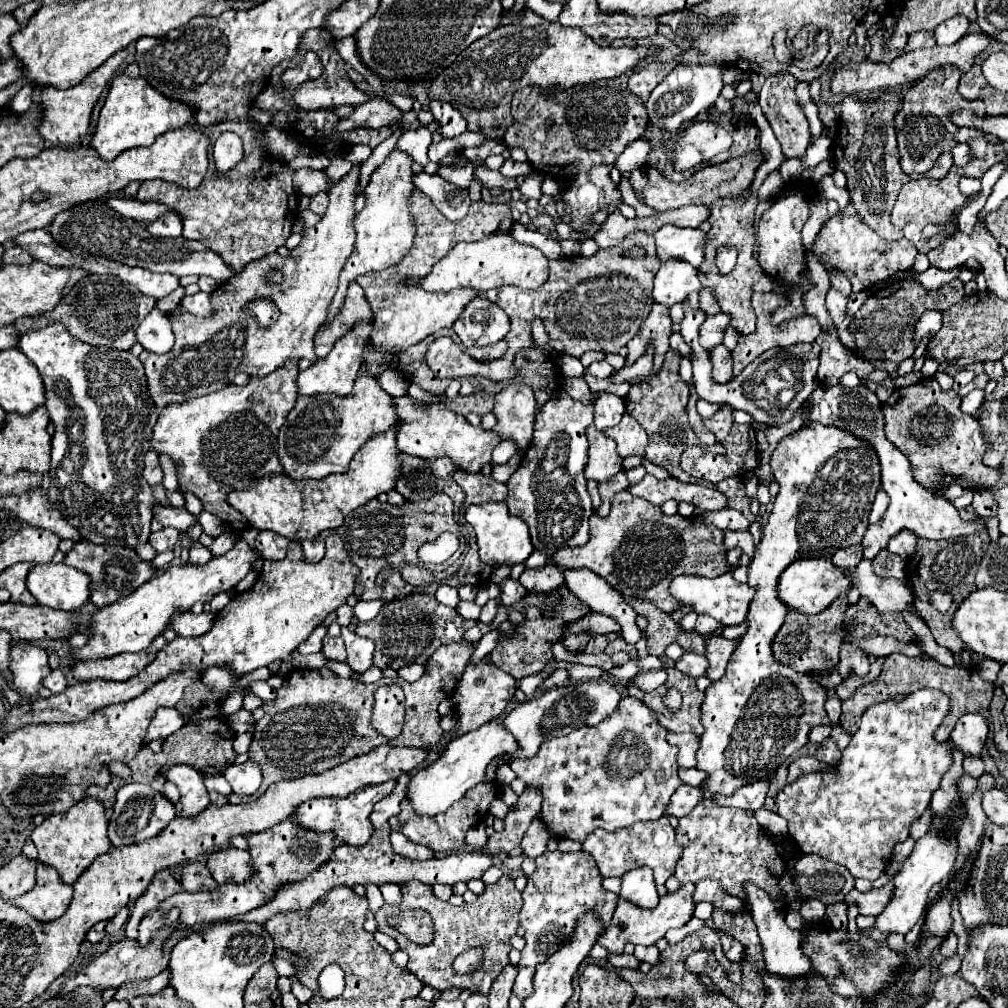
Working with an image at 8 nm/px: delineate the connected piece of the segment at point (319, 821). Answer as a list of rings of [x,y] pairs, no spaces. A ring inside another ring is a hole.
[[[389,780],[385,784],[367,786],[365,790],[357,790],[353,794],[349,794],[347,798],[315,798],[315,800],[309,800],[303,806],[299,806],[297,814],[293,818],[297,822],[301,822],[301,826],[305,826],[305,828],[311,828],[317,832],[333,832],[335,838],[343,840],[345,844],[363,846],[367,842],[367,838],[373,834],[373,824],[369,820],[373,806],[379,800],[383,800],[385,796],[389,796],[395,786],[397,786],[397,780]]]

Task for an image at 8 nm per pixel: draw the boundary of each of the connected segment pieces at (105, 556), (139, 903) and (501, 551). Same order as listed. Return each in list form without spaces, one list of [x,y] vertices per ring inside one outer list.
[[[75,542],[73,548],[67,552],[63,564],[73,566],[91,576],[91,602],[97,608],[109,606],[119,598],[129,596],[133,590],[137,590],[141,584],[149,582],[155,576],[153,564],[141,560],[135,550],[125,546],[93,546],[91,542]]]
[[[161,870],[153,878],[151,886],[147,886],[147,890],[143,892],[143,896],[139,896],[135,900],[131,916],[129,916],[127,924],[125,924],[125,934],[129,938],[137,938],[137,926],[139,926],[141,918],[145,916],[145,912],[157,908],[159,902],[163,902],[165,898],[169,898],[177,890],[181,890],[181,884],[179,884],[179,880],[173,878],[173,870]]]
[[[485,502],[485,504],[473,504],[465,508],[465,520],[473,526],[475,536],[477,536],[477,546],[479,546],[479,556],[481,562],[491,564],[491,566],[513,566],[517,562],[525,562],[531,552],[531,540],[529,540],[529,528],[521,518],[511,516],[507,512],[505,502]]]

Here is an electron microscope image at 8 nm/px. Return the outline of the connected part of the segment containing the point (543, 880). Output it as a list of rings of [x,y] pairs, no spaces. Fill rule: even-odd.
[[[579,850],[573,854],[567,852],[545,852],[539,858],[535,858],[535,872],[529,876],[527,888],[523,890],[523,908],[519,914],[521,926],[525,928],[525,948],[521,950],[521,960],[517,964],[519,974],[515,978],[515,984],[511,992],[525,1000],[529,994],[533,994],[533,970],[537,964],[545,962],[549,954],[555,954],[567,940],[569,934],[573,934],[573,926],[577,924],[577,916],[585,910],[595,910],[605,926],[609,926],[613,908],[617,906],[617,894],[605,890],[601,886],[603,876],[597,870],[597,864],[591,854]]]

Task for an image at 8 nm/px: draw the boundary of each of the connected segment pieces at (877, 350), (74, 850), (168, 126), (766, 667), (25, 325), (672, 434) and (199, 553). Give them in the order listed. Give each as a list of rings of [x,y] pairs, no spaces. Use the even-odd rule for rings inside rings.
[[[899,280],[871,294],[871,298],[855,314],[851,332],[857,336],[859,348],[867,358],[887,358],[887,360],[901,362],[905,358],[911,358],[915,352],[913,336],[915,336],[915,324],[919,322],[921,314],[925,310],[947,310],[963,296],[965,296],[963,284],[959,280],[951,280],[949,284],[937,290],[925,290],[915,280]]]
[[[83,798],[67,812],[45,818],[45,822],[33,830],[31,838],[39,850],[39,862],[53,866],[65,884],[73,884],[99,854],[105,854],[105,850],[111,848],[107,838],[105,808],[95,798]]]
[[[121,74],[111,82],[109,94],[99,114],[97,128],[91,136],[91,148],[97,150],[101,160],[109,162],[129,148],[151,146],[157,136],[185,126],[191,118],[193,118],[193,108],[165,98],[163,94],[153,90],[141,76],[131,78],[127,74]]]
[[[811,422],[803,426],[799,432],[785,436],[771,454],[769,464],[775,480],[779,482],[779,494],[773,502],[767,526],[763,528],[763,538],[749,564],[749,584],[755,586],[757,590],[747,614],[749,630],[739,640],[739,646],[727,664],[725,676],[713,682],[705,690],[705,700],[701,706],[703,710],[701,722],[705,726],[705,732],[701,734],[701,746],[697,750],[697,770],[707,772],[707,780],[701,784],[701,790],[707,796],[715,794],[731,796],[737,788],[745,784],[769,778],[789,756],[799,752],[809,742],[809,732],[813,726],[829,724],[829,718],[825,716],[827,712],[823,708],[825,688],[813,676],[797,674],[789,666],[773,662],[771,644],[787,614],[787,606],[781,602],[777,594],[777,582],[779,574],[799,558],[831,560],[831,556],[839,548],[847,548],[863,540],[863,534],[869,524],[871,504],[881,484],[881,468],[877,452],[857,452],[859,462],[849,462],[847,460],[849,450],[859,450],[859,448],[867,448],[867,442],[853,436],[851,432],[841,430],[837,426],[821,426],[819,422]]]
[[[91,274],[77,282],[77,286],[73,286],[73,290],[59,302],[53,312],[37,318],[19,318],[15,322],[15,330],[21,336],[27,330],[41,330],[53,322],[61,322],[81,342],[117,350],[131,350],[131,346],[137,342],[135,330],[143,322],[143,318],[153,310],[153,306],[153,298],[145,298],[145,294],[141,294],[135,286],[123,282],[119,276]]]
[[[669,350],[665,354],[663,368],[653,378],[653,382],[631,386],[631,390],[625,398],[625,406],[627,406],[627,412],[645,428],[645,432],[649,436],[649,446],[647,446],[645,458],[651,460],[653,464],[665,468],[673,478],[677,478],[681,482],[691,482],[689,474],[685,474],[679,466],[679,456],[683,454],[685,446],[693,446],[693,444],[703,446],[703,444],[697,440],[697,436],[693,434],[693,430],[689,426],[689,418],[685,414],[685,406],[689,400],[689,386],[681,380],[677,370],[679,370],[679,352]],[[665,364],[673,364],[673,368],[667,368]]]
[[[193,542],[193,546],[189,548],[189,564],[207,564],[209,560],[211,560],[209,548],[205,548],[199,542]]]

